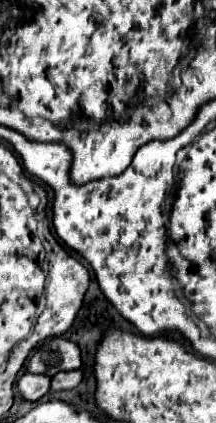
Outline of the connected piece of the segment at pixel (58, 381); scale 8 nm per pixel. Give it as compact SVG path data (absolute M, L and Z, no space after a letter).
M71 370L71 372L59 372L53 376L51 380L51 390L71 390L75 386L79 386L83 378L81 370Z

